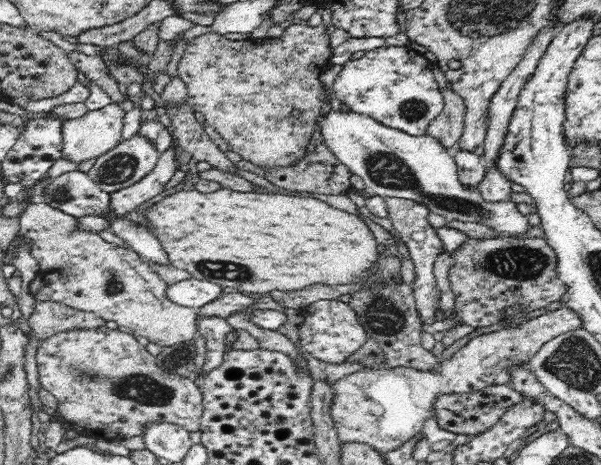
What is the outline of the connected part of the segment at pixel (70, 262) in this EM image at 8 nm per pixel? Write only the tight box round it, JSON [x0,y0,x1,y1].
[18,201,198,347]

